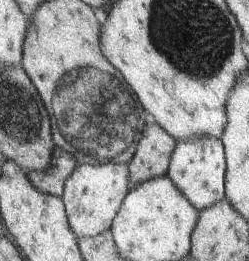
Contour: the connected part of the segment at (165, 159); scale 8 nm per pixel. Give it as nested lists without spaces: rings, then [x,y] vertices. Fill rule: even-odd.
[[[149,124],[130,163],[131,189],[138,183],[168,175],[178,142],[162,125]]]

